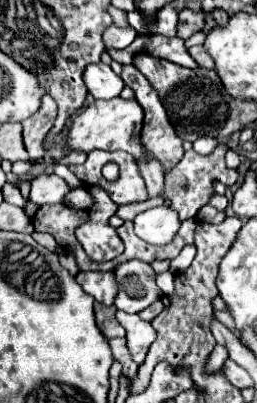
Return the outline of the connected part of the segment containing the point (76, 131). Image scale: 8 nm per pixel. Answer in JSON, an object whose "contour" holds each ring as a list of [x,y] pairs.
{"contour":[[[111,98],[111,100],[95,100],[93,104],[87,106],[85,112],[81,112],[71,128],[69,128],[69,150],[83,150],[83,152],[89,152],[89,150],[95,150],[95,148],[101,148],[101,150],[125,150],[129,154],[133,154],[139,162],[139,170],[141,170],[141,176],[145,178],[147,182],[147,192],[149,192],[149,198],[155,198],[161,194],[161,186],[163,186],[163,164],[145,150],[143,142],[141,142],[141,130],[143,130],[143,108],[141,104],[137,104],[135,98]]]}

